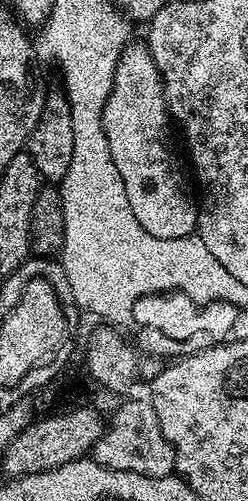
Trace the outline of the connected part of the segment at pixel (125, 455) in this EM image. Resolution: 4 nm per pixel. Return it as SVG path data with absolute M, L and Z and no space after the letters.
M151 399L128 400L107 421L102 438L91 450L99 464L114 470L162 478L176 472L176 450L166 442Z

